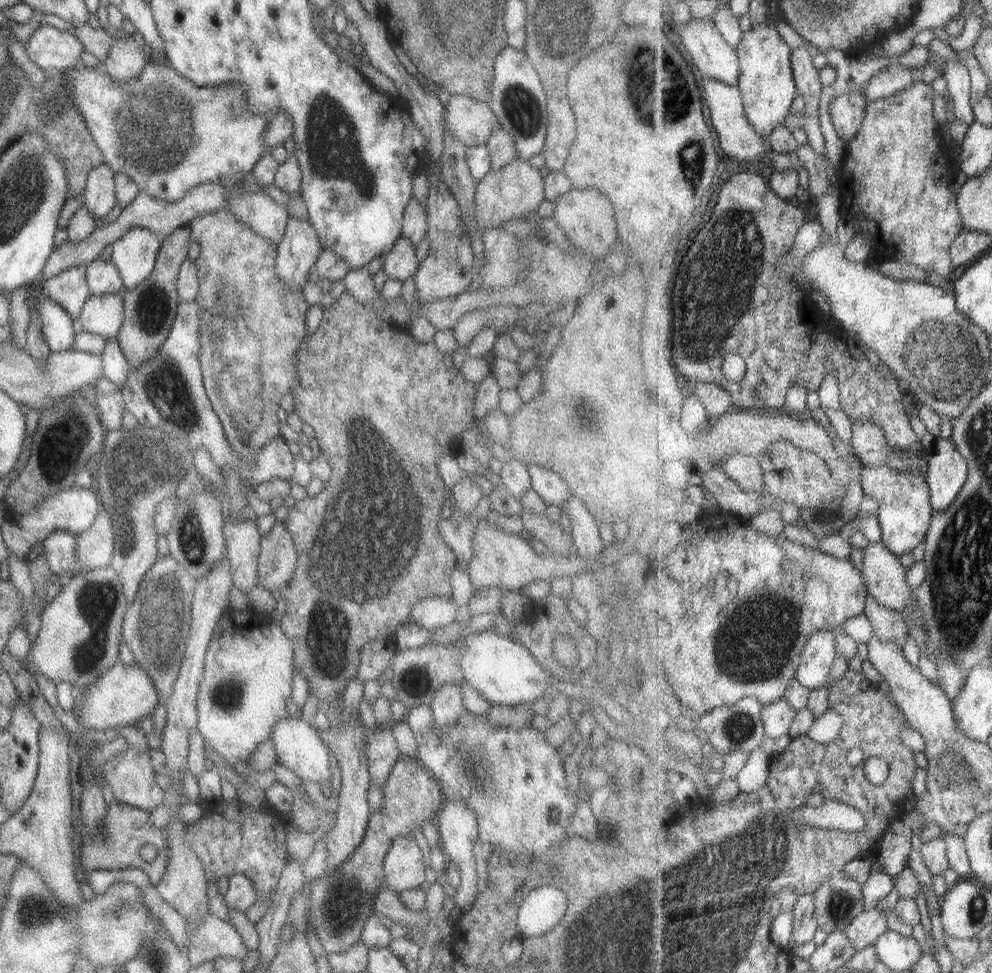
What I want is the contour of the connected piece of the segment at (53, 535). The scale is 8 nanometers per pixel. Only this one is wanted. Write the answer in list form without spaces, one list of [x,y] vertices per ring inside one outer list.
[[[53,531],[41,541],[47,568],[55,575],[73,576],[73,572],[77,572],[74,548],[74,535],[68,532]]]

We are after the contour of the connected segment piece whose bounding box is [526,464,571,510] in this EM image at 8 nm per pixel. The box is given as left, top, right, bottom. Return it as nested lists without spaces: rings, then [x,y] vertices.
[[[537,464],[526,465],[530,478],[530,489],[540,496],[546,505],[556,506],[561,510],[562,504],[571,496],[568,484],[554,472]]]

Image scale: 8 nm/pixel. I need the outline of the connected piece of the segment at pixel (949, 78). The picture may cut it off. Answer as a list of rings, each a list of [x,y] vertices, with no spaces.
[[[961,56],[961,61],[954,59],[947,61],[946,70],[943,74],[943,78],[946,80],[946,90],[945,93],[952,97],[953,100],[953,110],[954,115],[960,121],[963,121],[968,126],[976,122],[974,116],[974,108],[971,104],[972,99],[972,78],[968,69],[968,66],[964,62],[963,56]]]

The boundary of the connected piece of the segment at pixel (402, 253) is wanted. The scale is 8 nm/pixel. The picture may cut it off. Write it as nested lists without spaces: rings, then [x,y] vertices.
[[[403,237],[394,241],[393,246],[383,255],[381,270],[386,278],[403,282],[416,273],[418,260],[415,258],[414,246]]]

